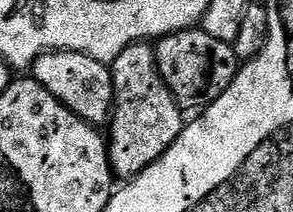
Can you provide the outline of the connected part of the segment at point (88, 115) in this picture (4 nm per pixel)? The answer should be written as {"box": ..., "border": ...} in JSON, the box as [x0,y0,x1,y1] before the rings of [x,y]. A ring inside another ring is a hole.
{"box":[31,50,113,126],"border":[[[58,50],[45,52],[31,69],[32,79],[39,82],[67,110],[94,126],[108,125],[113,109],[113,74],[110,65],[82,52]]]}

